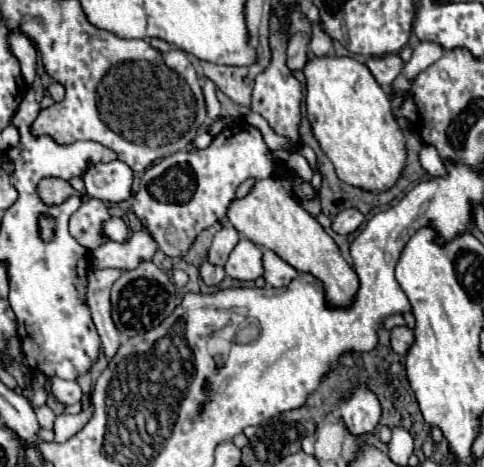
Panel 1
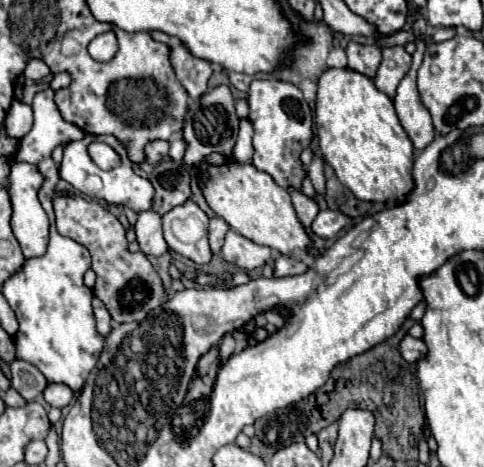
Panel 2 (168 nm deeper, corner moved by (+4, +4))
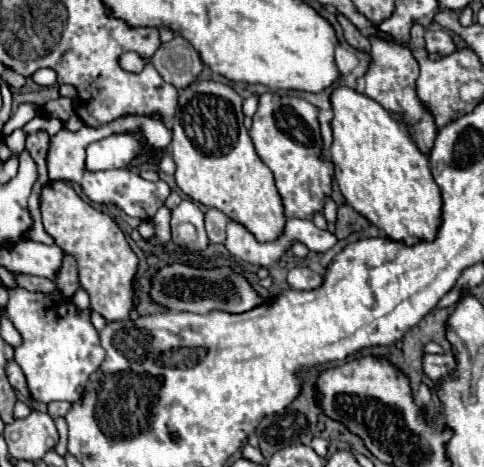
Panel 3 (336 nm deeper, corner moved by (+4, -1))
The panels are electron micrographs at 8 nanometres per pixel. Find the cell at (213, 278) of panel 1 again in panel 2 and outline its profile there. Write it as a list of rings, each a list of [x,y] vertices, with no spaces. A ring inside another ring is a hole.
[[[189,199],[188,202],[166,212],[162,220],[164,220],[164,238],[170,250],[194,260],[196,264],[206,264],[210,260],[208,216],[198,208],[198,204]]]

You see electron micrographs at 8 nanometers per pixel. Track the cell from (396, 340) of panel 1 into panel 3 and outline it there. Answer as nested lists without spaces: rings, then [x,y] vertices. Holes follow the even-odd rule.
[[[426,353],[426,355],[422,357],[422,369],[424,369],[424,373],[426,373],[432,381],[438,381],[440,377],[448,375],[454,365],[456,365],[456,363],[454,363],[454,355],[452,355],[452,353],[442,353],[442,355]]]

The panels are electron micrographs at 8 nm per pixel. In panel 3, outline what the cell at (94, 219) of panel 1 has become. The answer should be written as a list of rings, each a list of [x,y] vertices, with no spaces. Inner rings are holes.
[[[50,181],[42,189],[42,223],[56,245],[74,255],[80,271],[80,285],[90,295],[92,311],[100,313],[106,321],[124,321],[134,309],[134,277],[138,271],[138,257],[130,249],[120,227],[106,213],[97,211],[82,201],[76,191],[64,181]]]

